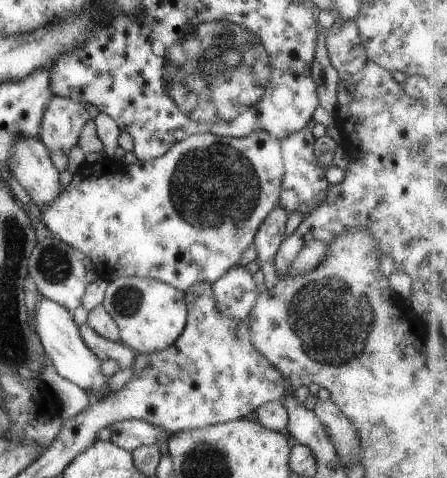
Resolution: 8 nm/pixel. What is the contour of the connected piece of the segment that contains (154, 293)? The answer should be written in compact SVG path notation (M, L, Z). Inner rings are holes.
M124 275L109 281L104 308L119 326L121 342L136 354L158 352L174 344L188 320L185 292L150 277Z

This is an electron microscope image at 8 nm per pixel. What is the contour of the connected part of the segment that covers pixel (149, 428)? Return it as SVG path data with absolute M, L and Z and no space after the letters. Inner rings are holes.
M124 419L110 425L111 441L117 447L132 452L140 445L156 443L165 448L170 432L142 419Z

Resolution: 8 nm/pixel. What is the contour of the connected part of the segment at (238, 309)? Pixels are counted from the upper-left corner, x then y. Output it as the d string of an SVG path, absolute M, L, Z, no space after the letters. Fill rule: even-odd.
M240 265L228 270L222 278L211 284L211 288L218 310L232 320L246 319L258 295L254 276L248 268Z

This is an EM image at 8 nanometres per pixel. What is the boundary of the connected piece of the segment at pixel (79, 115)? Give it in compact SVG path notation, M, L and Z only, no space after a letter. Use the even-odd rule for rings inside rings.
M54 95L48 101L44 114L41 116L38 138L50 152L62 150L62 152L68 153L72 146L78 145L82 128L90 118L86 106L82 103Z

